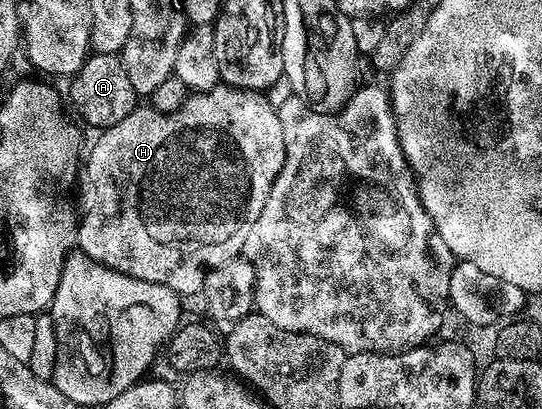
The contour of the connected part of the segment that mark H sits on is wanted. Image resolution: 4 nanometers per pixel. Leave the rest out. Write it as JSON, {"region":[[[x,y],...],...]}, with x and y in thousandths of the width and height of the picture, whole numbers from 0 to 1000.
{"region":[[[402,203],[389,222],[380,227],[356,227],[343,235],[341,244],[334,249],[327,264],[314,276],[301,276],[295,267],[280,262],[247,262],[231,291],[220,291],[220,301],[212,301],[201,315],[185,318],[177,328],[179,347],[164,364],[164,377],[155,377],[153,401],[146,413],[146,445],[149,443],[149,521],[146,511],[146,538],[138,550],[138,599],[151,619],[159,619],[168,636],[179,641],[181,648],[194,648],[201,658],[210,658],[216,667],[232,667],[238,677],[247,677],[256,687],[269,687],[271,692],[290,692],[301,702],[314,707],[328,721],[343,721],[341,716],[356,716],[356,721],[369,719],[375,702],[375,687],[382,682],[382,672],[397,653],[411,653],[411,643],[430,636],[432,628],[445,619],[448,594],[456,594],[456,575],[463,575],[463,555],[470,555],[470,535],[478,535],[478,526],[485,516],[485,496],[493,496],[493,477],[500,477],[500,457],[507,447],[507,438],[515,428],[515,418],[522,408],[522,389],[526,386],[526,362],[522,359],[522,311],[515,311],[515,291],[511,289],[511,269],[500,254],[483,225],[461,222],[458,218],[434,218],[426,208]]]}

